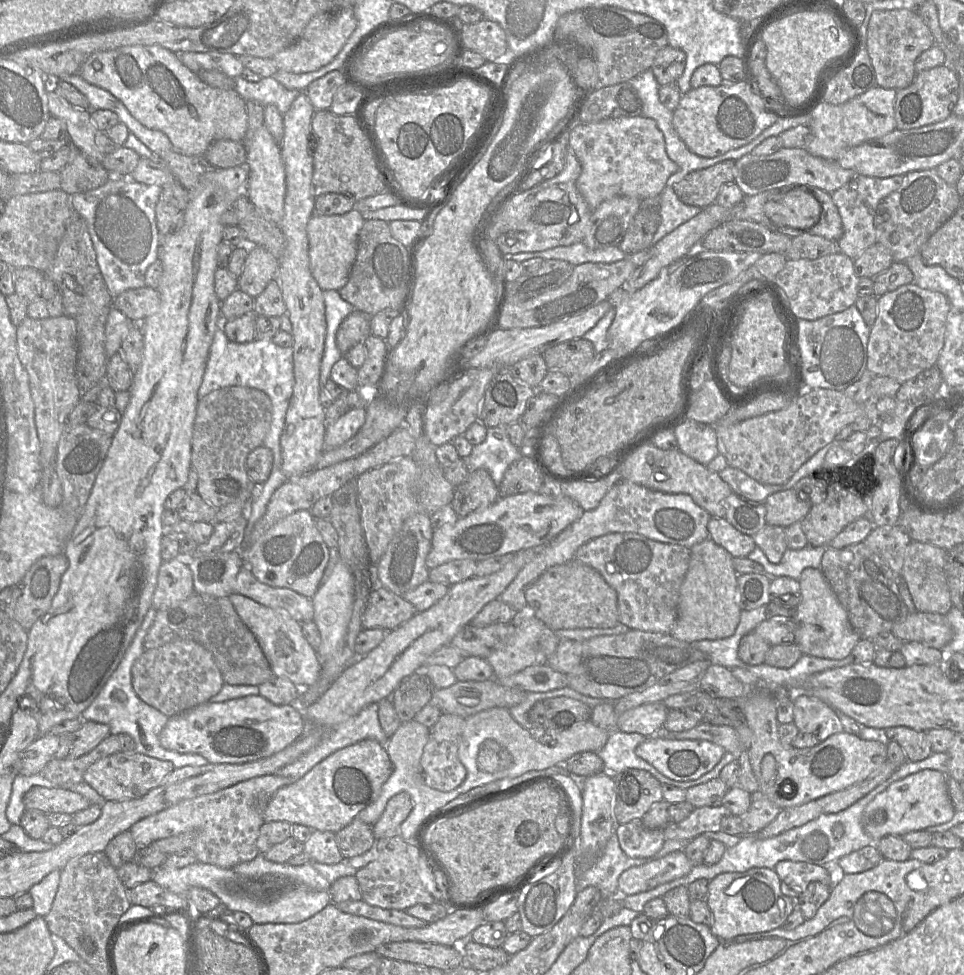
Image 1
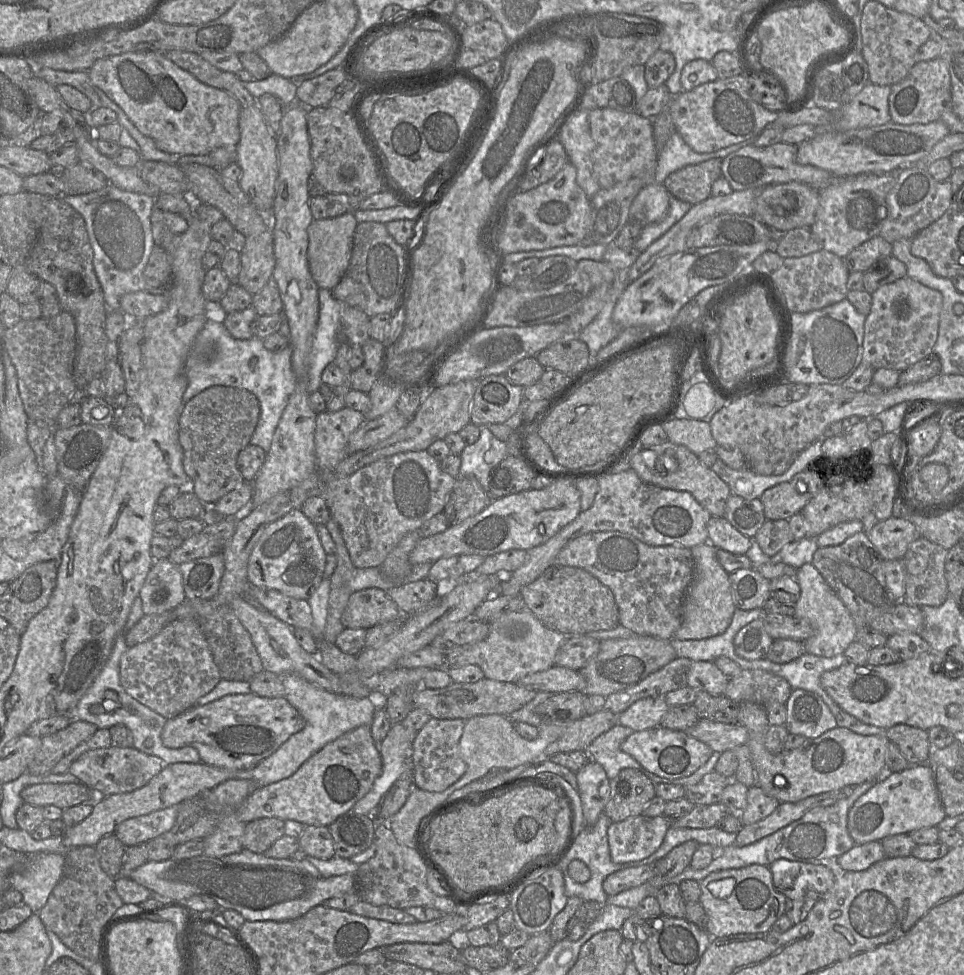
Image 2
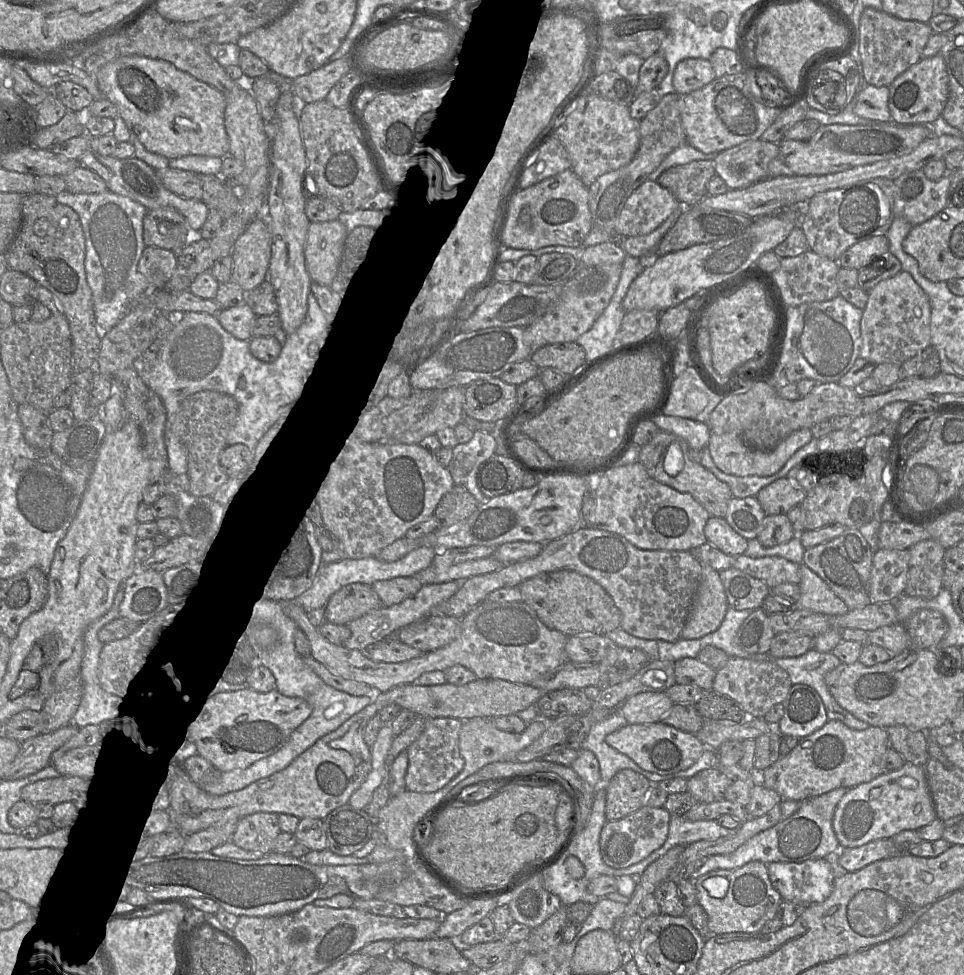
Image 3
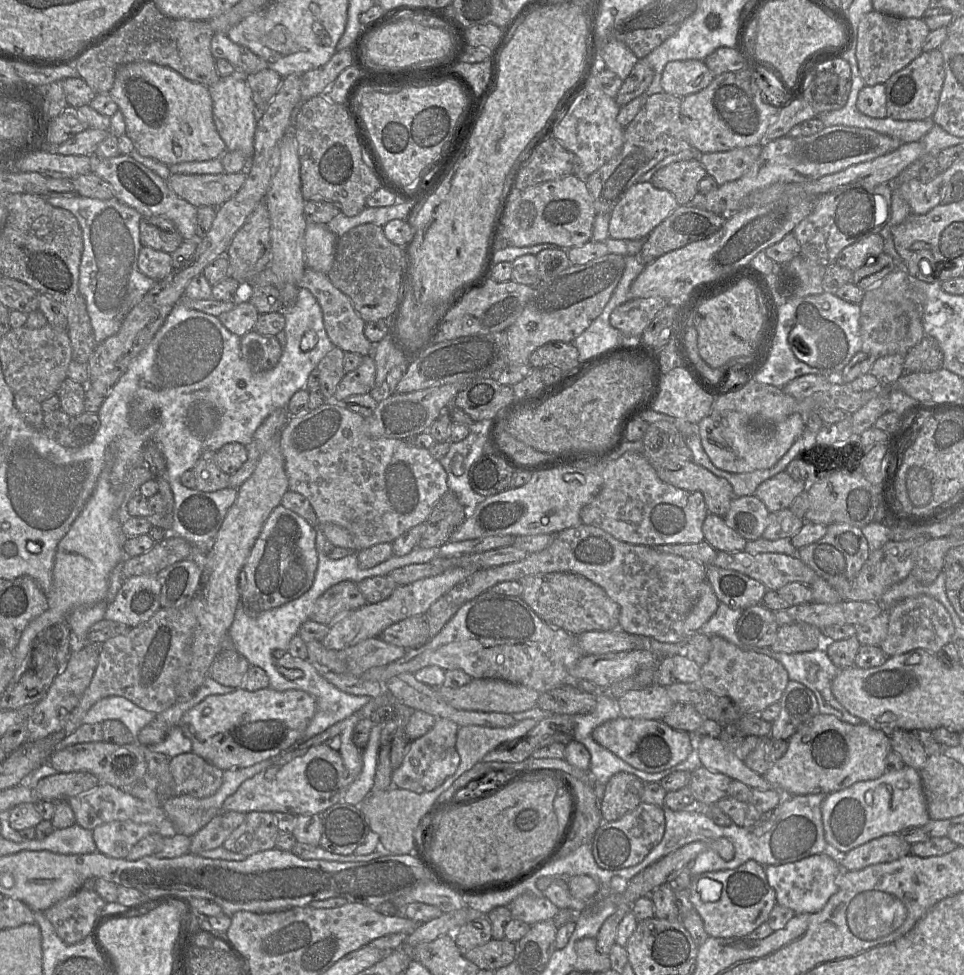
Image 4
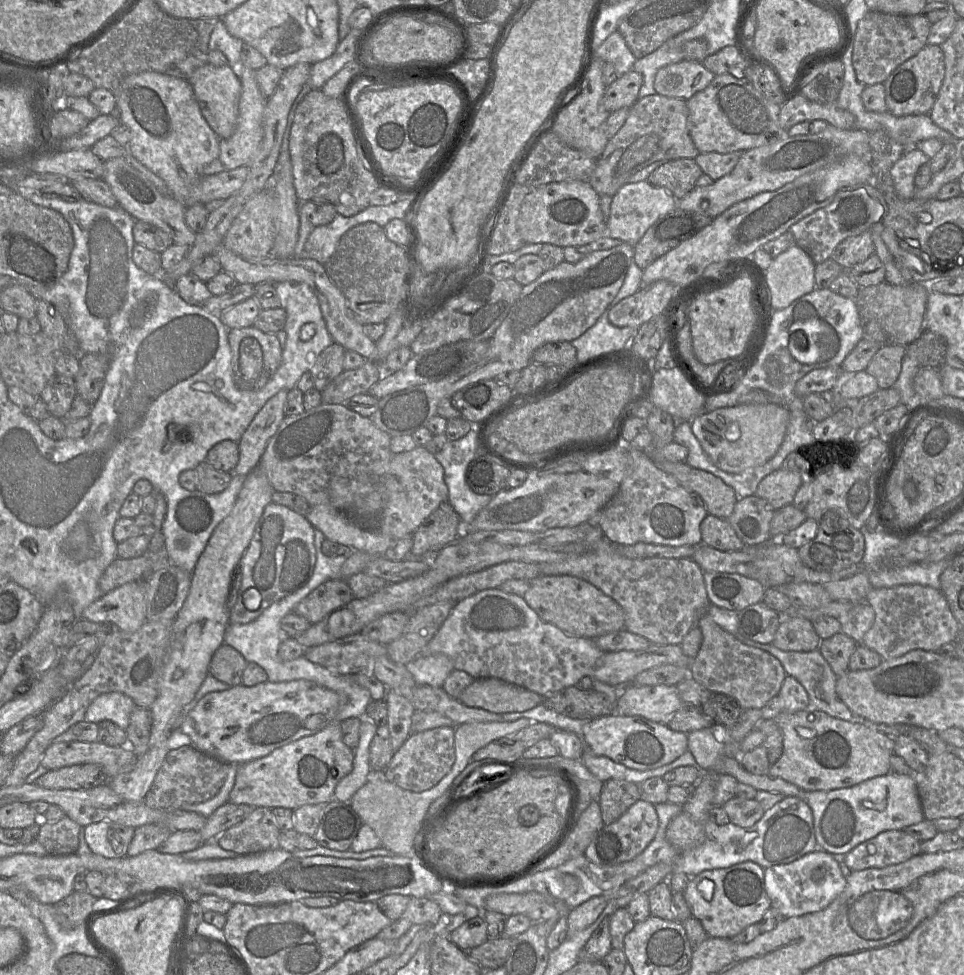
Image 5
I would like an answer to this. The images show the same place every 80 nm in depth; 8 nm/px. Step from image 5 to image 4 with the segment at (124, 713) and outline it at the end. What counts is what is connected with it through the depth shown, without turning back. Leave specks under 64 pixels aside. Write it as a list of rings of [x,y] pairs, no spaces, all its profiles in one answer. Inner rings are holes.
[[[107,696],[94,703],[87,711],[82,724],[102,723],[106,720],[122,722],[137,742],[139,732],[148,726],[156,714],[146,711],[120,696]]]

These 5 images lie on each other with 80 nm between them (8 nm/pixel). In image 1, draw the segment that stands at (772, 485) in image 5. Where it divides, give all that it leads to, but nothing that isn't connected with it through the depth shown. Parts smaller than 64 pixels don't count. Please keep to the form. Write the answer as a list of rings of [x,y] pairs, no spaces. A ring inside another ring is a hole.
[[[793,488],[769,495],[764,505],[766,523],[783,528],[801,522],[812,507],[809,501],[799,500]]]

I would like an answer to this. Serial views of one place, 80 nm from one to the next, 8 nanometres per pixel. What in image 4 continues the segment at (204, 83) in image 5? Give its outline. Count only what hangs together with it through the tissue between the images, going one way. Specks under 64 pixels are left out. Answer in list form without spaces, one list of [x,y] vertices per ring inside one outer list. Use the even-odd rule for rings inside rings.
[[[240,69],[235,70],[229,76],[220,77],[219,81],[208,89],[213,104],[213,121],[227,150],[240,152],[250,161],[254,154],[254,136],[259,114],[245,76],[248,75],[243,74]]]

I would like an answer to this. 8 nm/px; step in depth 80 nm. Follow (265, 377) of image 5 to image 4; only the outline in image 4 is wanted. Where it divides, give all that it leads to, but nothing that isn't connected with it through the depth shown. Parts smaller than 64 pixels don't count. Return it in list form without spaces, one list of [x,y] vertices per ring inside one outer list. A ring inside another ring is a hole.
[[[255,330],[240,337],[241,356],[255,373],[268,371],[276,366],[282,347],[272,335],[262,335]]]

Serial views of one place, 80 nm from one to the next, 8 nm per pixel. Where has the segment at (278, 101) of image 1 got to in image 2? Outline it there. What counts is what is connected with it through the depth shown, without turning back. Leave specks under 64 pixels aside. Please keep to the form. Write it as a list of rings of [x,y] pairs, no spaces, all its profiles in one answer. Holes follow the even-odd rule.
[[[271,73],[265,79],[252,82],[241,81],[241,84],[256,99],[269,93],[274,95],[284,107],[297,103],[296,89],[298,85],[278,74]]]

